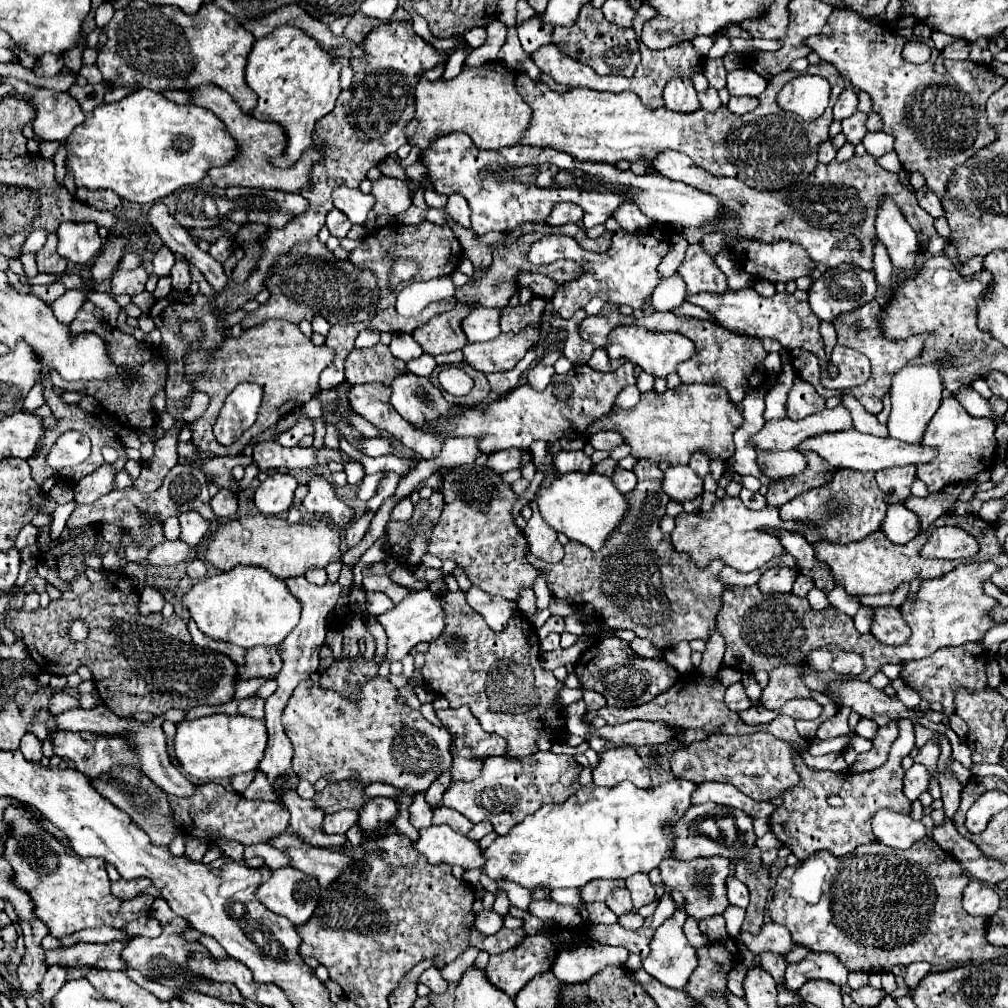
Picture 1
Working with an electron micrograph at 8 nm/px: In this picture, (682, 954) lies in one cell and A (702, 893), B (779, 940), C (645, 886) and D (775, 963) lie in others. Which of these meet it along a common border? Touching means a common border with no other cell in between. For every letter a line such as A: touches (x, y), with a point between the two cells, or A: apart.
A: touches (680, 893)
B: apart
C: apart
D: apart

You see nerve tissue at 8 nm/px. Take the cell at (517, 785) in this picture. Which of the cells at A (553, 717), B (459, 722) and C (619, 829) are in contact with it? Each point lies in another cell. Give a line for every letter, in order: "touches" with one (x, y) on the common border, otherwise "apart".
A: touches (522, 758)
B: touches (481, 768)
C: touches (540, 807)

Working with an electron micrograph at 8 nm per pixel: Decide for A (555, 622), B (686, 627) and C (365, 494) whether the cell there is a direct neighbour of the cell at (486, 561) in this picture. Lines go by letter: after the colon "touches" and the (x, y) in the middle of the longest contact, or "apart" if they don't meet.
A: apart
B: touches (529, 561)
C: apart

